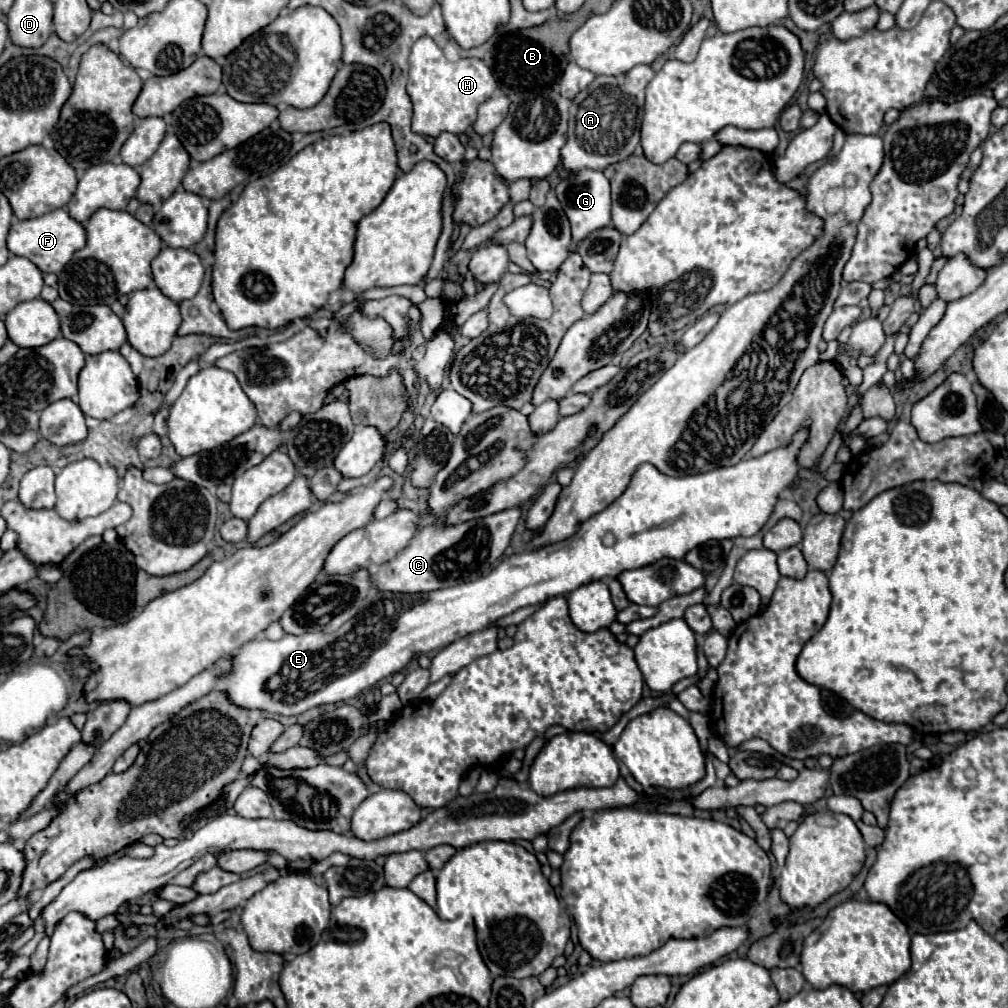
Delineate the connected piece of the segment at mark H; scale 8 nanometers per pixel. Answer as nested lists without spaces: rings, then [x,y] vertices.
[[[421,37],[411,47],[407,93],[413,101],[413,131],[437,137],[441,131],[463,133],[477,121],[477,107],[487,101],[497,87],[491,69],[477,57],[447,61],[431,37]]]

